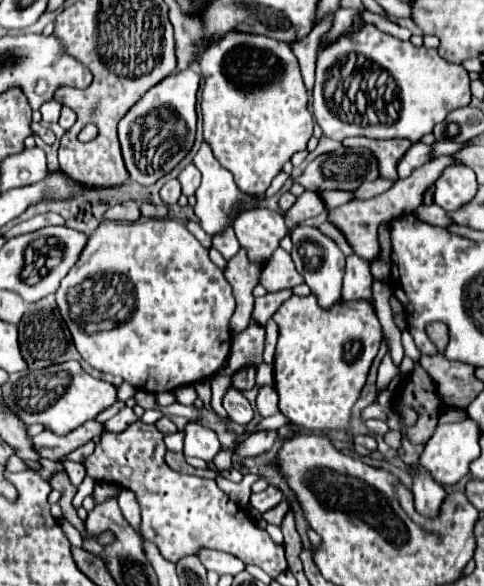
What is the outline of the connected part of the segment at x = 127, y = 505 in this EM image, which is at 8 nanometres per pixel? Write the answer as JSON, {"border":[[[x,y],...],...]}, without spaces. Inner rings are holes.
{"border":[[[124,488],[124,500],[118,500],[124,518],[128,520],[128,524],[140,534],[140,504],[136,500],[136,494]]]}

